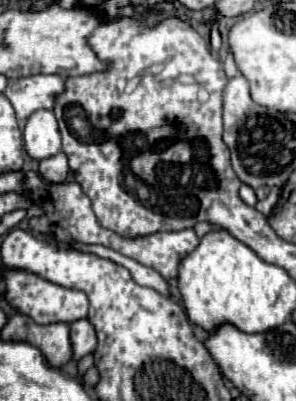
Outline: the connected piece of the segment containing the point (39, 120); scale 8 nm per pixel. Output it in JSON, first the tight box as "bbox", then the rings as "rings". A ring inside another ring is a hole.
{"bbox":[24,109,60,159],"rings":[[[40,109],[34,111],[24,127],[26,151],[32,159],[46,159],[60,151],[60,131],[54,117],[54,111]]]}

